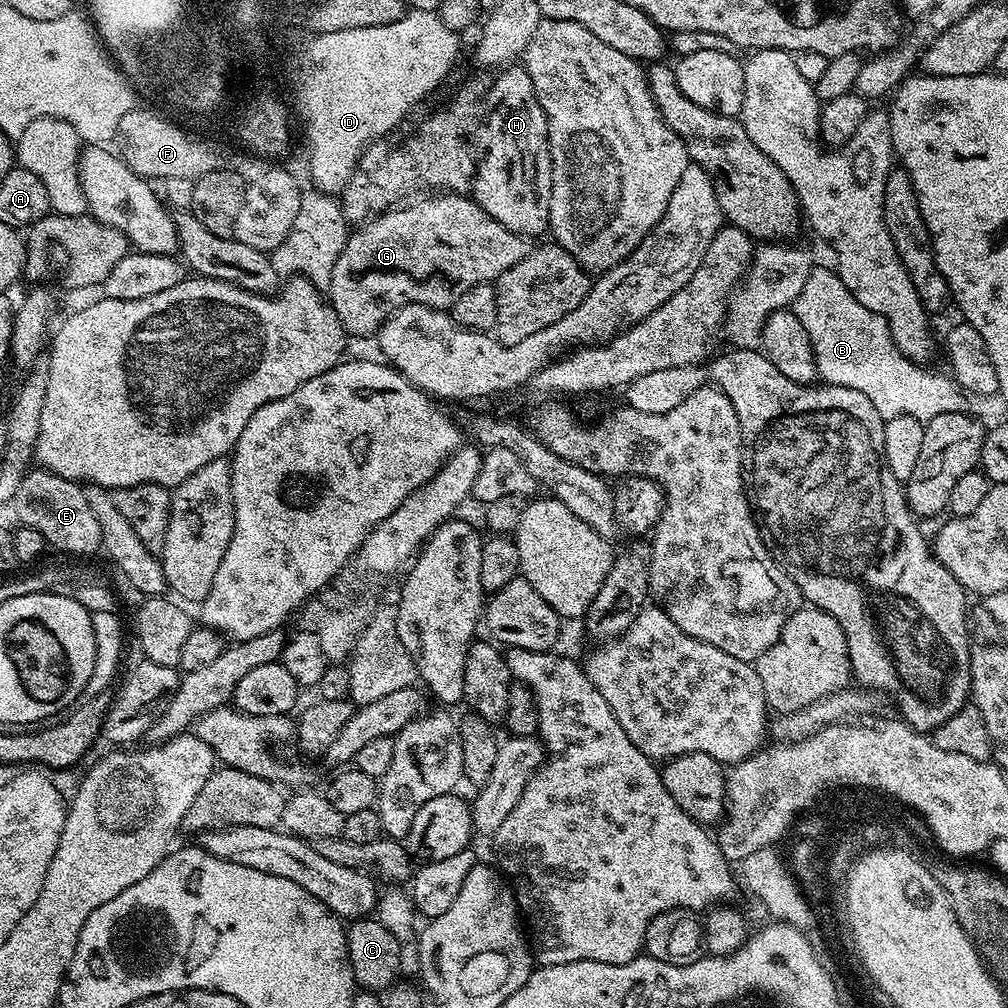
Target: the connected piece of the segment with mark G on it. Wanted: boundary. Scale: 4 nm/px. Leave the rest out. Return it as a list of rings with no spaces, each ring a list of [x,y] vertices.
[[[428,194],[393,206],[364,221],[348,236],[345,248],[334,262],[333,272],[326,281],[326,299],[349,337],[375,337],[389,316],[399,308],[408,304],[425,304],[441,310],[451,309],[463,292],[496,281],[503,272],[510,270],[510,266],[522,262],[529,251],[529,237],[506,230],[506,226],[490,218],[490,214],[486,214],[471,195]]]

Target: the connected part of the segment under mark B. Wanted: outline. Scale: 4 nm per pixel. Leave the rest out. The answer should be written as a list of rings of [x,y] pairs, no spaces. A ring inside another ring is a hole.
[[[813,267],[806,286],[802,286],[802,294],[798,294],[794,311],[812,343],[819,379],[866,394],[882,419],[904,415],[928,423],[940,414],[967,409],[967,397],[955,381],[947,373],[940,374],[907,359],[898,350],[886,318],[866,310],[831,267]]]

